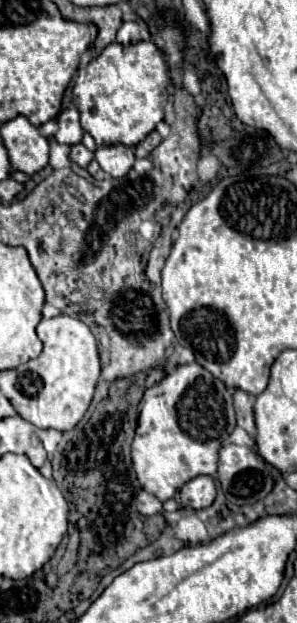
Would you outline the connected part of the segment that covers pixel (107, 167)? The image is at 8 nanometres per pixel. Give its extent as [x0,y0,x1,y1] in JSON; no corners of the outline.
[96,145,134,177]

